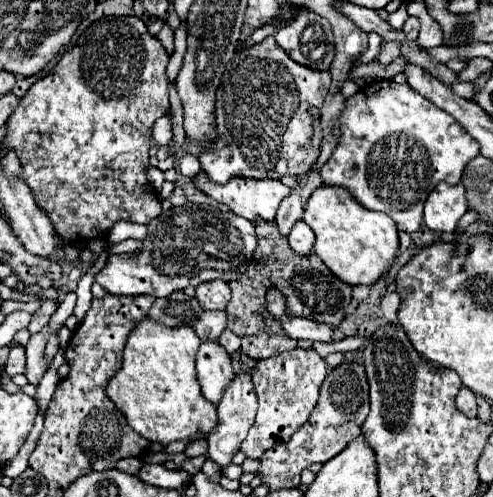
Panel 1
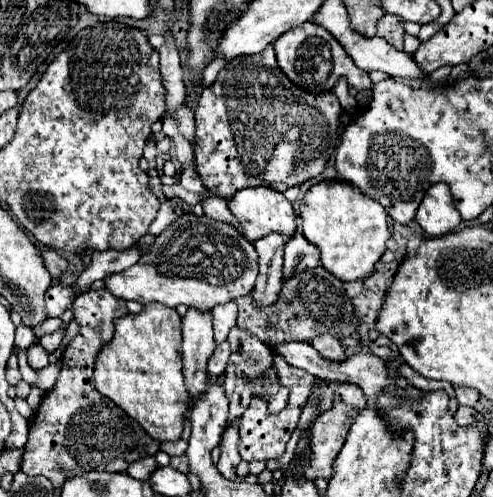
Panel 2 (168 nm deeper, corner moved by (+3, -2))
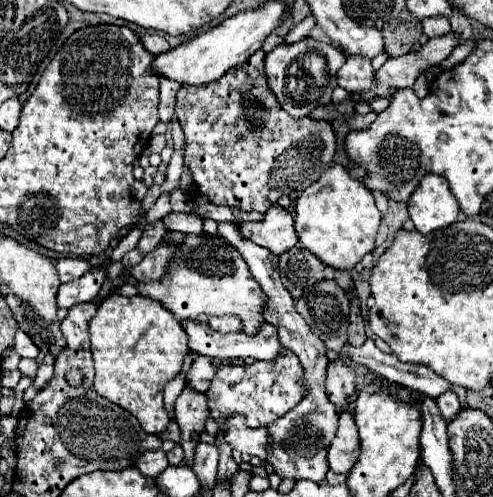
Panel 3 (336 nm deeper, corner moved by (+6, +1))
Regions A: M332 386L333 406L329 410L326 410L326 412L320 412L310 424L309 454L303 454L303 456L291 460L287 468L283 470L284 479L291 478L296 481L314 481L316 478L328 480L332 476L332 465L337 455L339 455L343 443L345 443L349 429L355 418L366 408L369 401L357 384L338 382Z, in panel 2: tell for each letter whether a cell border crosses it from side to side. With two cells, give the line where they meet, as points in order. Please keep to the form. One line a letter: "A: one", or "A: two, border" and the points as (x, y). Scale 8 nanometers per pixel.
A: one

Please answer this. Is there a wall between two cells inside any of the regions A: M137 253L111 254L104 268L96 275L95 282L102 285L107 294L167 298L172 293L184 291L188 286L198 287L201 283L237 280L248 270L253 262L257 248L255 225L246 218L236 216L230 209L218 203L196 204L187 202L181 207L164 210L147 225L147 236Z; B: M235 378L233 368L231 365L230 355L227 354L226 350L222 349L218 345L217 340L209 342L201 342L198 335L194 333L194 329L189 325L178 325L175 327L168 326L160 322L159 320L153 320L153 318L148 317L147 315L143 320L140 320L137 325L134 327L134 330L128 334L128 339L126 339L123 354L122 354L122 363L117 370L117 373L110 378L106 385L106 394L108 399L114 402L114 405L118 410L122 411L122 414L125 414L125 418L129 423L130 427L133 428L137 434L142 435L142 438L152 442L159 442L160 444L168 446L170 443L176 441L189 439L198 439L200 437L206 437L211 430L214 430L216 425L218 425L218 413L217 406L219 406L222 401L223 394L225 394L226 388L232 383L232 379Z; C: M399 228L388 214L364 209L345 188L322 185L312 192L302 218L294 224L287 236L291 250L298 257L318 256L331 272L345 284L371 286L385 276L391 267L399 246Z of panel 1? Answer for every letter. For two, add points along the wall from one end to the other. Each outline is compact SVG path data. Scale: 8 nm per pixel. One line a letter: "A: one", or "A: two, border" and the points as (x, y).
A: one
B: two, border (201, 342), (194, 359), (196, 379), (202, 395), (216, 406)
C: two, border (300, 219), (311, 229), (314, 235), (313, 253)

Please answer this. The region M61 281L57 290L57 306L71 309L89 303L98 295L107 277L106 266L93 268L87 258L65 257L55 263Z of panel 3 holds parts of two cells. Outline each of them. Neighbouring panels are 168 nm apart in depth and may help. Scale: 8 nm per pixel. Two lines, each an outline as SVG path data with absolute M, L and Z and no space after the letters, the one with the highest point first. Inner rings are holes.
M65 257L59 259L55 263L55 267L61 284L78 279L85 273L88 273L89 270L93 270L92 264L90 264L87 258Z
M99 266L78 279L61 284L57 290L57 306L69 310L72 306L92 302L101 290L105 277L106 266Z

